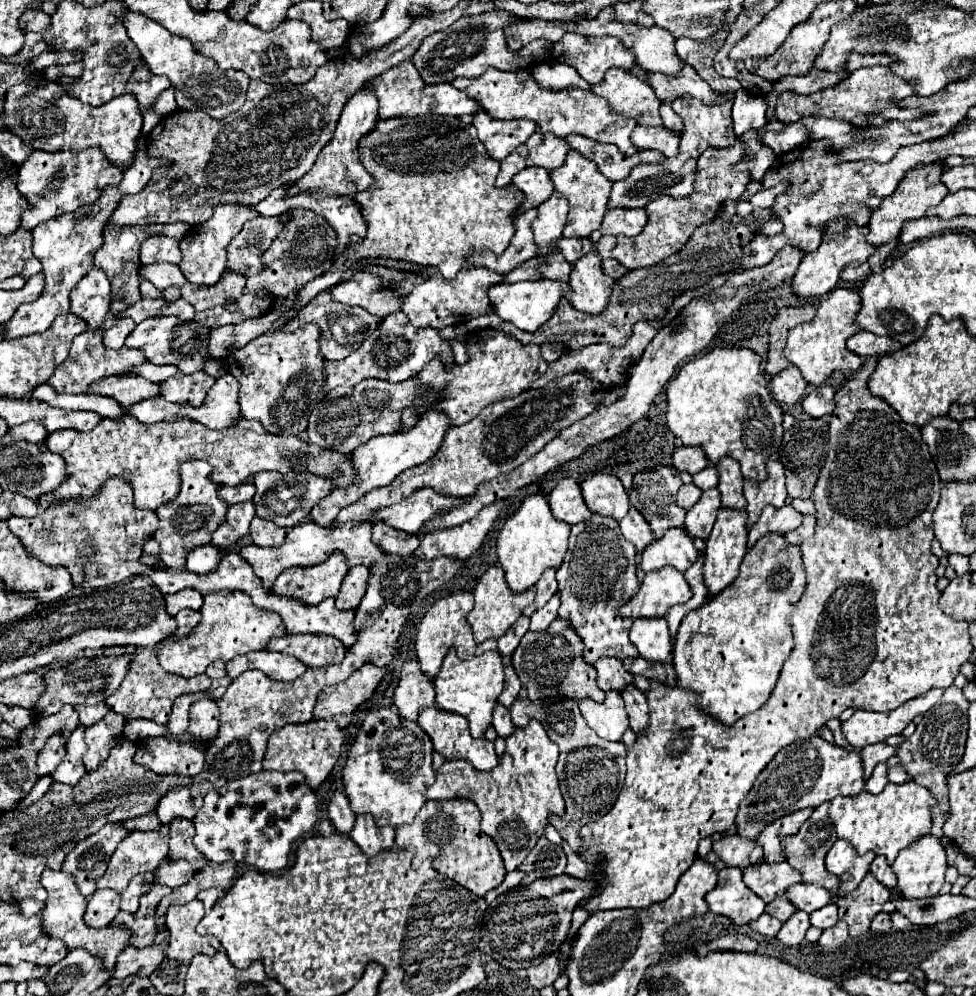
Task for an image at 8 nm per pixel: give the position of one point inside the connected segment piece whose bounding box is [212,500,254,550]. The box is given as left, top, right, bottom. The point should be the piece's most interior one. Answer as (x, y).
(238, 518)

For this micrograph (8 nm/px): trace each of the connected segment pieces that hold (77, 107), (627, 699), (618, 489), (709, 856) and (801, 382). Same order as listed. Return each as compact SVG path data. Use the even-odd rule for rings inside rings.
M40 76L20 82L4 96L2 122L6 130L18 136L34 150L58 152L58 150L82 150L100 146L110 162L128 168L136 154L134 140L142 130L142 114L134 94L122 94L102 106L86 106L64 92L58 82L44 82Z
M630 684L628 688L624 688L620 692L624 704L626 704L626 712L630 716L630 728L634 732L642 732L642 728L646 728L648 724L648 704L646 704L646 696L634 686Z
M592 472L586 480L582 480L580 486L584 502L592 512L614 516L616 520L622 520L622 516L626 516L630 502L626 488L616 476L606 472Z
M702 838L700 846L698 846L698 856L708 860L710 864L714 864L718 860L718 856L712 852L712 838Z
M788 366L782 372L774 374L770 380L770 390L774 394L774 398L782 404L796 404L804 394L806 394L806 386L808 382L802 378L802 374L798 372L796 366Z

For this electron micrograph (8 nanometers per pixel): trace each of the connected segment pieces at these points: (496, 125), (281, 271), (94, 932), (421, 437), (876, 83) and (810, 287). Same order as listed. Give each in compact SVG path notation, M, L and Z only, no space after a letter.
M478 112L472 124L494 160L506 158L516 146L524 144L536 132L536 124L530 120L496 120L488 112Z
M294 210L286 228L282 228L278 238L262 254L260 260L264 262L264 270L260 270L256 276L244 274L244 278L246 278L244 294L256 292L256 290L266 290L272 296L288 296L288 294L296 292L308 280L314 280L316 276L330 270L334 252L336 252L336 244L338 244L336 232L334 232L334 228L330 228L330 224L326 224L326 220L322 220L320 216L316 216L310 210Z
M46 870L42 872L42 886L48 892L48 898L44 902L44 908L40 910L42 918L42 930L46 932L48 938L62 940L68 950L88 950L92 956L100 958L104 970L112 970L116 964L116 956L130 944L130 930L122 926L108 924L104 928L90 928L84 924L84 910L86 910L86 898L78 896L76 884L72 876L66 876L64 872L52 872Z
M426 412L426 416L422 416L420 424L416 424L416 428L412 428L410 432L406 432L406 436L402 434L388 434L388 436L376 436L374 440L362 444L360 448L356 448L352 452L352 466L354 466L354 480L350 482L350 486L346 488L334 488L328 496L324 496L310 512L312 520L318 526L330 526L338 512L342 508L346 508L348 504L354 504L360 496L388 486L400 472L404 472L406 468L418 466L422 462L426 462L430 456L434 456L434 452L440 448L442 438L446 434L446 430L450 428L450 422L446 420L446 416L442 416L442 412Z
M874 66L874 68L858 68L854 70L846 80L838 82L832 88L826 88L822 92L810 94L810 96L800 96L794 92L782 92L778 96L776 102L776 120L782 122L796 122L802 116L826 116L826 118L838 118L838 120L846 120L854 126L866 126L866 124L886 124L886 120L912 120L922 116L920 110L916 112L906 112L902 108L898 108L898 100L912 96L910 86L902 80L898 80L898 76L894 76L890 72L888 66Z
M850 226L848 230L840 232L840 234L834 234L834 232L824 232L824 238L822 238L822 244L814 250L814 252L808 252L800 266L798 266L798 272L794 276L794 282L792 282L792 290L798 294L798 296L824 296L828 294L838 278L840 278L840 272L850 264L850 262L864 262L870 258L870 254L876 250L876 246L868 244L866 242L866 236L868 236L868 228L866 226Z

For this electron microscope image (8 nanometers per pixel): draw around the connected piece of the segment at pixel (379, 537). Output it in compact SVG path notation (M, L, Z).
M376 524L372 532L372 542L382 548L386 554L400 554L400 556L410 556L418 544L418 536L410 536L406 532L398 532L394 528L386 528L386 524Z

